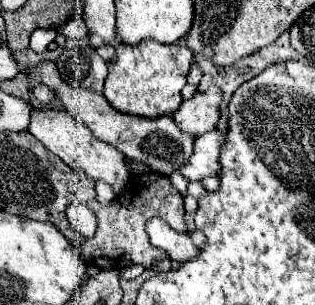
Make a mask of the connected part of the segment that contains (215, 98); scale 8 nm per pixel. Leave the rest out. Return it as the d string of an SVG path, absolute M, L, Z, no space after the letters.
M209 88L205 92L195 92L195 96L181 104L177 112L173 112L173 120L177 126L193 136L201 136L213 130L221 116L223 92L219 88Z

